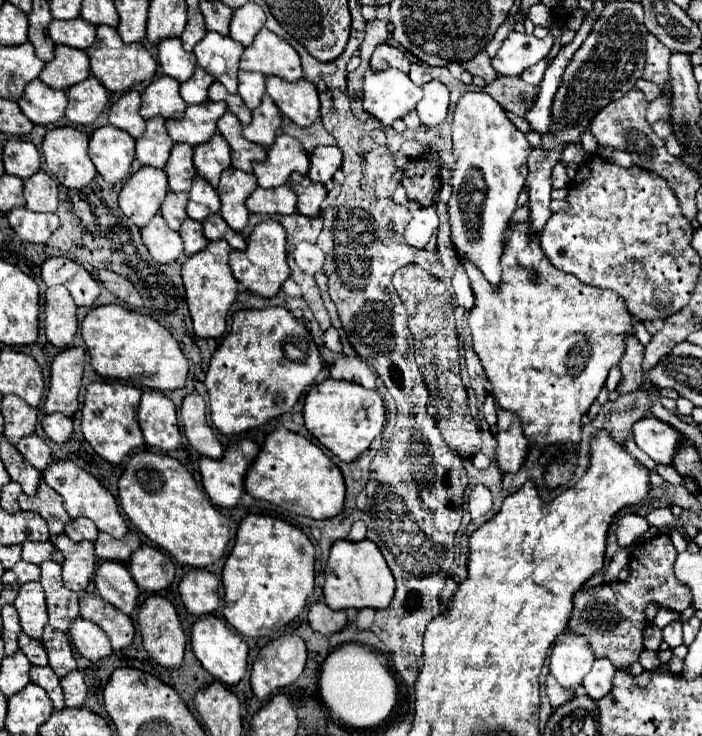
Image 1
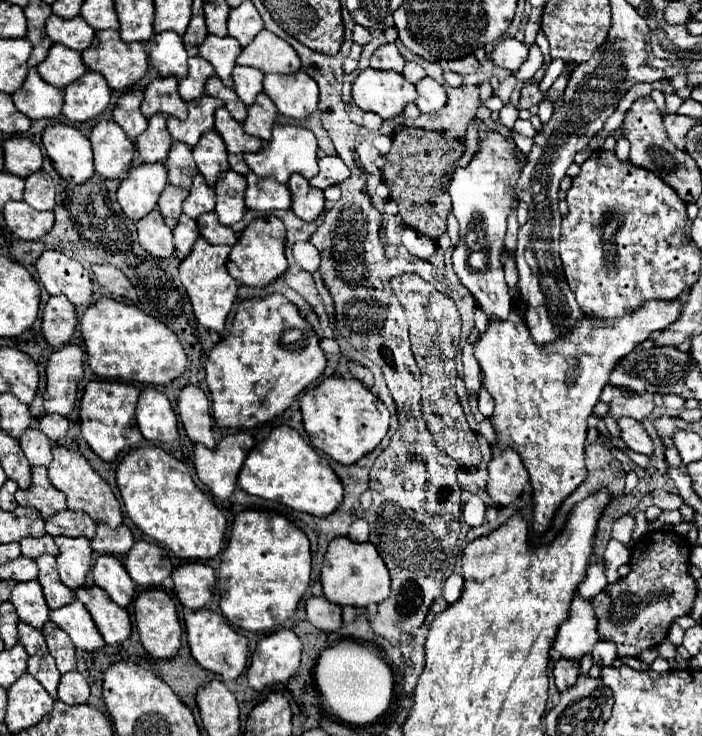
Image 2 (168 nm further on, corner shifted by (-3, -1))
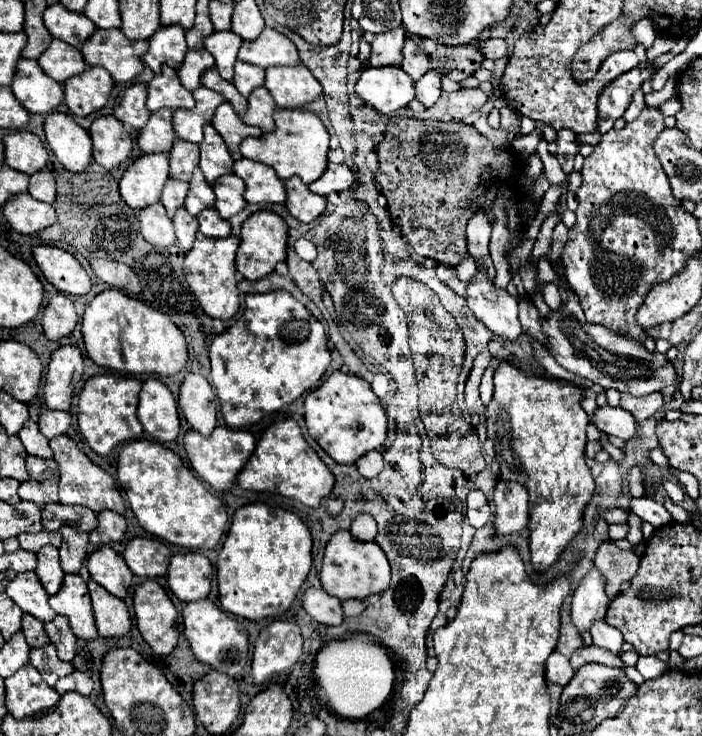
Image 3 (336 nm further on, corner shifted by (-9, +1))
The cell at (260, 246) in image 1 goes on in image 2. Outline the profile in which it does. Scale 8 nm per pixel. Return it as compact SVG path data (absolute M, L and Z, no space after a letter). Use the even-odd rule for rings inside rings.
M263 215L247 225L243 235L239 237L237 245L231 249L227 259L227 271L237 281L243 281L243 285L249 287L267 287L277 277L281 277L287 269L287 257L285 257L285 225L277 221L273 215Z

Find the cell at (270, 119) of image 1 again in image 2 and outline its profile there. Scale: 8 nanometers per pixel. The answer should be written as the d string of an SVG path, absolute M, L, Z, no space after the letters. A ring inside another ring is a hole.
M259 93L257 101L249 107L249 115L247 115L247 121L243 123L243 129L249 135L269 141L275 119L277 119L277 107L265 93Z

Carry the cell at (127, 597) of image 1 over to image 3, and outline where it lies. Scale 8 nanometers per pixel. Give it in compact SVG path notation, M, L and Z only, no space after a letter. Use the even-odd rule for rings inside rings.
M107 545L95 549L87 557L87 569L95 583L105 587L119 599L123 599L133 587L133 573L125 565L123 557Z

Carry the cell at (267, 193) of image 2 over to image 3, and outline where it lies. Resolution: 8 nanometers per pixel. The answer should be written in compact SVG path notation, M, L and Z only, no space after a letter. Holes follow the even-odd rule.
M239 159L233 163L233 173L245 181L243 197L247 203L285 203L285 185L277 179L271 167L249 159Z

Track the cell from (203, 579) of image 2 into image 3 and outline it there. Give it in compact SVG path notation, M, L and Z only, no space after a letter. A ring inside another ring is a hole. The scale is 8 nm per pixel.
M187 551L175 553L167 571L167 585L171 593L181 601L205 599L211 591L213 565L201 553Z

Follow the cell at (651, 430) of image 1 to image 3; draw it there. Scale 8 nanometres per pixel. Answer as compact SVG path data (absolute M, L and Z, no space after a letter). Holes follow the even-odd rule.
M609 405L597 407L591 423L593 423L593 427L597 427L597 431L607 433L607 435L615 435L623 441L633 439L637 433L637 425L635 425L633 415L629 411L623 411L621 407L609 407Z

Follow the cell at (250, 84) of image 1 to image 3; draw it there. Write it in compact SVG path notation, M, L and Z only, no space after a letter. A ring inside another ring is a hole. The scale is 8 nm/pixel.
M237 61L235 63L235 77L233 77L233 85L237 87L237 91L243 95L243 97L249 97L251 89L263 85L265 81L265 71L261 67L255 67L251 63L243 63L243 61Z

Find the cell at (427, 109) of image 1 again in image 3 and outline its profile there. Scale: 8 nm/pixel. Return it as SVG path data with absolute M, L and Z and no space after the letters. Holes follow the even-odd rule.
M427 71L419 81L415 81L415 93L417 93L417 99L425 107L431 107L441 95L441 77L439 77L439 73L437 71Z

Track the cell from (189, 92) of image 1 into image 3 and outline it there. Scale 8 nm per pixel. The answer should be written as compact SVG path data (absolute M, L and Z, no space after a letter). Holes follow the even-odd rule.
M201 49L201 51L187 51L185 53L185 59L183 59L183 65L177 69L177 75L183 83L185 89L189 91L195 91L197 87L201 87L201 75L203 71L211 69L215 63L213 63L213 57L209 55L207 49Z

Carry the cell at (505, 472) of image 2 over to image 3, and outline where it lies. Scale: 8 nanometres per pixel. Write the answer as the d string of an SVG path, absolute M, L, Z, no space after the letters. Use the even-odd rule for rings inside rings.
M497 483L495 487L495 533L521 533L529 521L527 489L519 483Z

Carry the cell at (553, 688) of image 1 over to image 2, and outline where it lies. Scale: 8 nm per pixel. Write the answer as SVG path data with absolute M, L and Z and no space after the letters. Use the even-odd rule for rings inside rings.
M559 659L553 665L553 677L555 677L555 685L557 685L559 693L563 693L575 685L575 681L579 677L579 665Z

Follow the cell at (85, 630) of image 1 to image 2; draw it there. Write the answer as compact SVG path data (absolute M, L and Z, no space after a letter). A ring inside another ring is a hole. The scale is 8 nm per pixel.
M73 599L69 605L65 605L57 611L51 611L49 617L71 637L71 643L77 649L95 651L95 649L105 647L105 641L103 641L99 629L93 625L89 611L77 599Z

